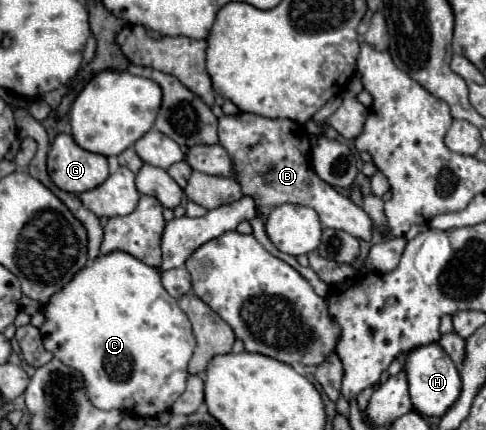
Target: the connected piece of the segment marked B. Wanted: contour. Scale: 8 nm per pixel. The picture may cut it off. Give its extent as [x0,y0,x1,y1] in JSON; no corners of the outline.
[219,112,371,240]

